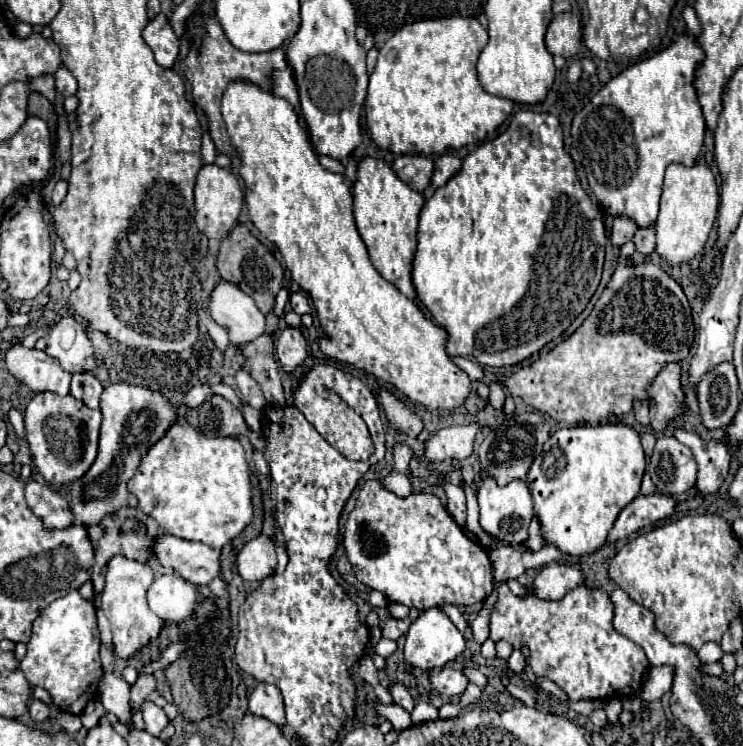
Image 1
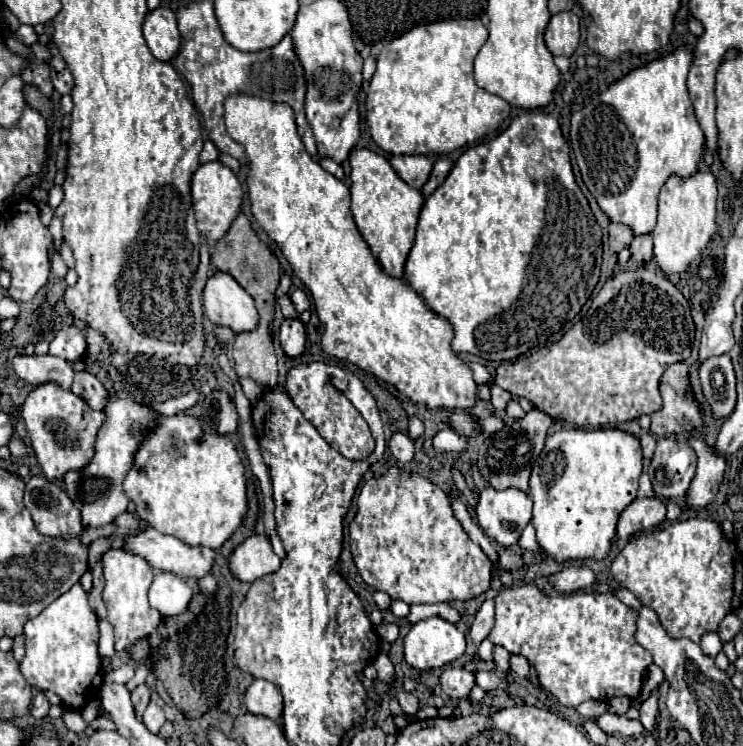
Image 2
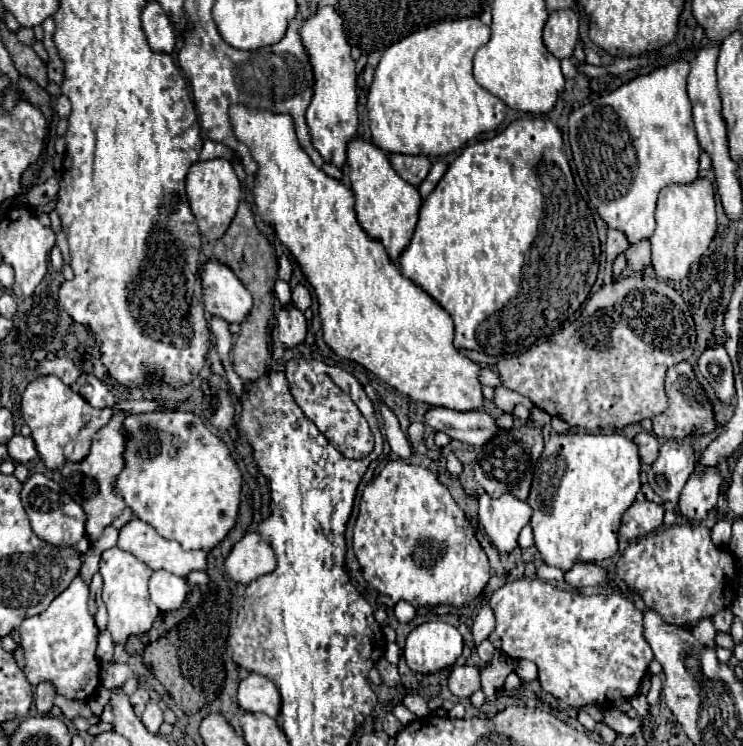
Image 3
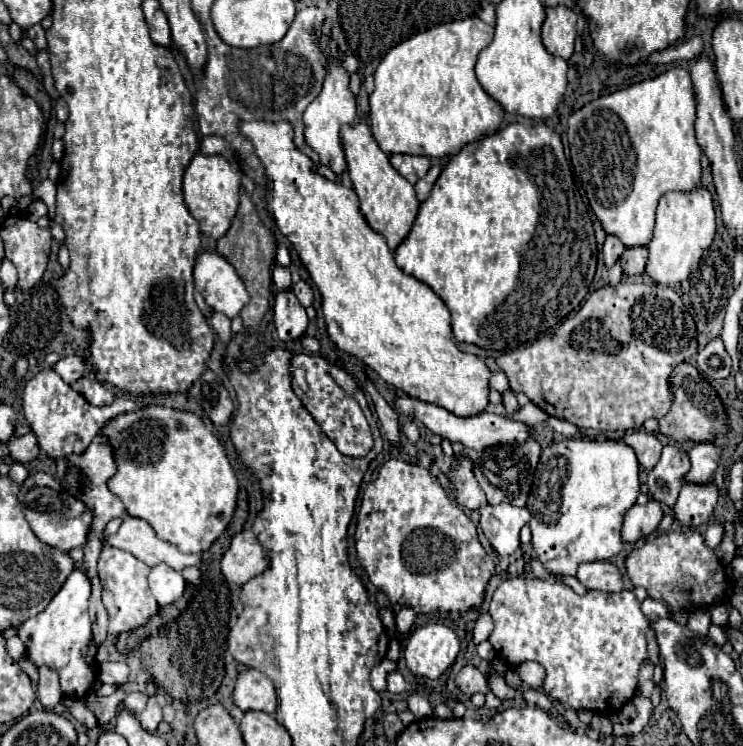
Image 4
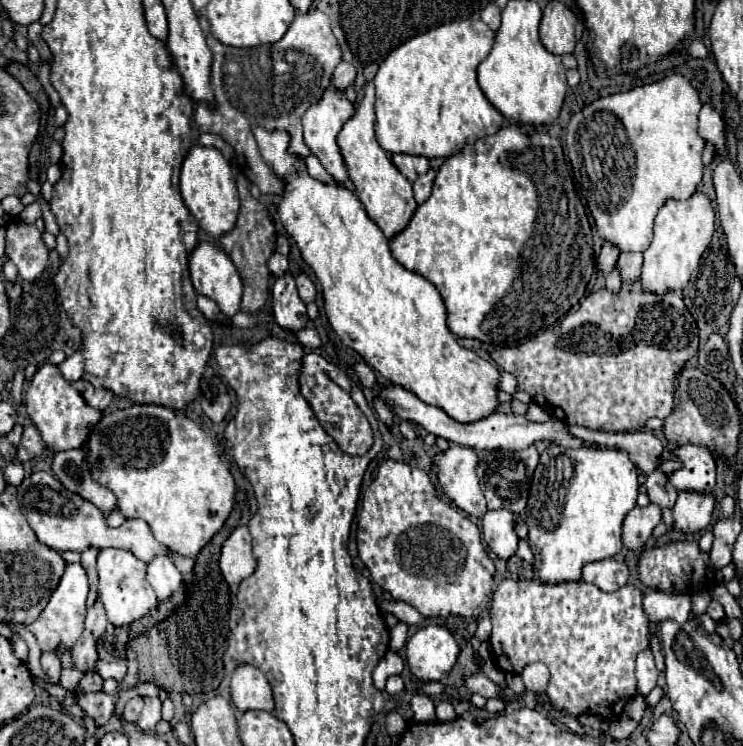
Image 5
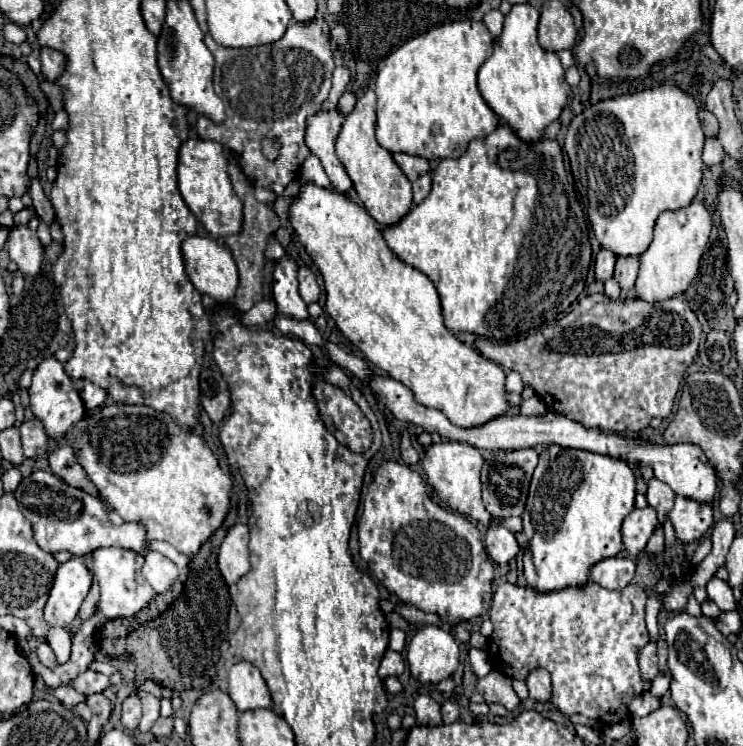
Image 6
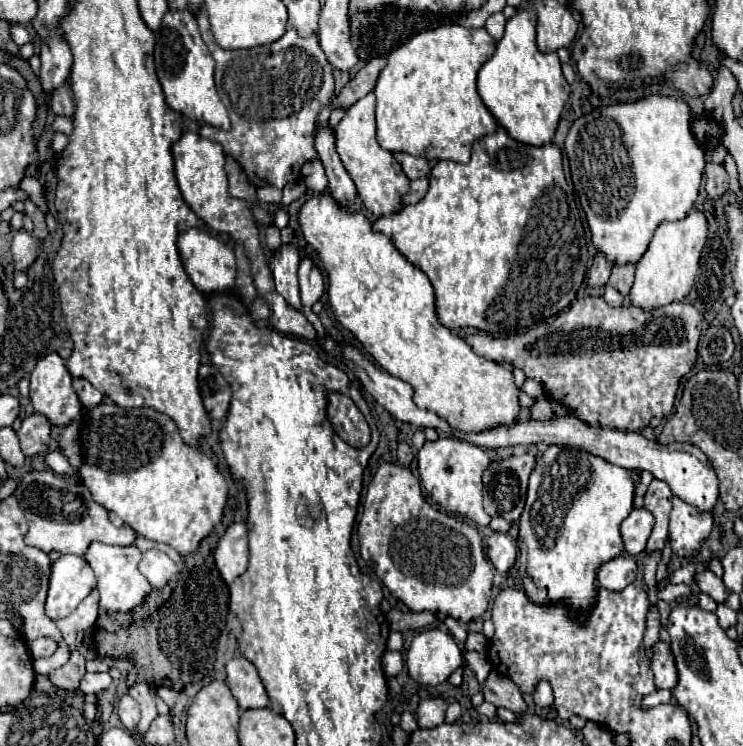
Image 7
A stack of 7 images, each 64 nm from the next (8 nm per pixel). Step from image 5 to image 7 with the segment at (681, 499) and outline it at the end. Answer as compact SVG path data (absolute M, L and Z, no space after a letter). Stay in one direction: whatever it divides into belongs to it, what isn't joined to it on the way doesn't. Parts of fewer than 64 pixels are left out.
M674 498L674 508L670 512L670 540L672 550L678 556L696 554L700 544L708 538L710 530L712 512L702 512L700 508Z

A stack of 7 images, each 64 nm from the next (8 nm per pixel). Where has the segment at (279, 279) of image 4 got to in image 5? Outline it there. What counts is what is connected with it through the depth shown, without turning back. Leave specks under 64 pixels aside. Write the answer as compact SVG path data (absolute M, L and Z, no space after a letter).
M274 252L272 254L272 258L268 260L268 268L270 268L270 272L276 276L276 278L280 278L280 276L286 276L288 274L288 260L284 258L284 256L280 256L278 252Z

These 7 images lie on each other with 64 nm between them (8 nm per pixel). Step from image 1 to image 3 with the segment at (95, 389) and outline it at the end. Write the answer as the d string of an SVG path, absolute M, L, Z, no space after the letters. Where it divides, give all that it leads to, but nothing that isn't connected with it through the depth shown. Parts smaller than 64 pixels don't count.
M86 372L80 374L80 378L72 384L72 390L76 390L92 408L108 408L116 404L116 398L106 388L106 384Z

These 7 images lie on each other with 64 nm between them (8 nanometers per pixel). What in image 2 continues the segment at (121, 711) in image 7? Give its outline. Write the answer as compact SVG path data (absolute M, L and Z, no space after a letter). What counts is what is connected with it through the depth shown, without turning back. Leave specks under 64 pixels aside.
M140 684L132 690L132 704L134 704L134 710L136 710L136 718L140 720L142 718L142 712L146 708L146 704L150 702L150 688L146 684Z

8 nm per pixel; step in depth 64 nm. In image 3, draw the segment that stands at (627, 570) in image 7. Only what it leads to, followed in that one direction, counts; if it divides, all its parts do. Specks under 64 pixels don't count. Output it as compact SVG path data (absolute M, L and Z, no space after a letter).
M580 562L564 574L564 584L572 586L572 588L596 586L596 584L602 584L606 580L608 580L608 572L596 564L588 564L588 562Z

